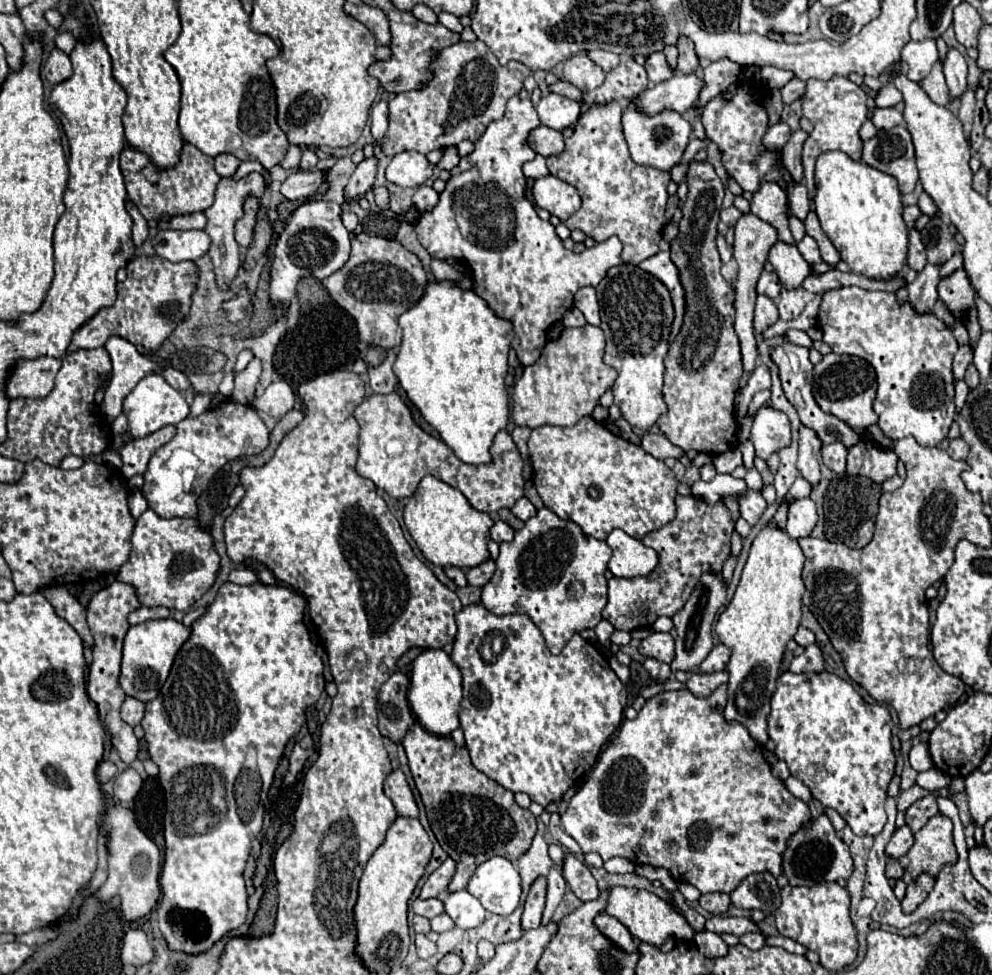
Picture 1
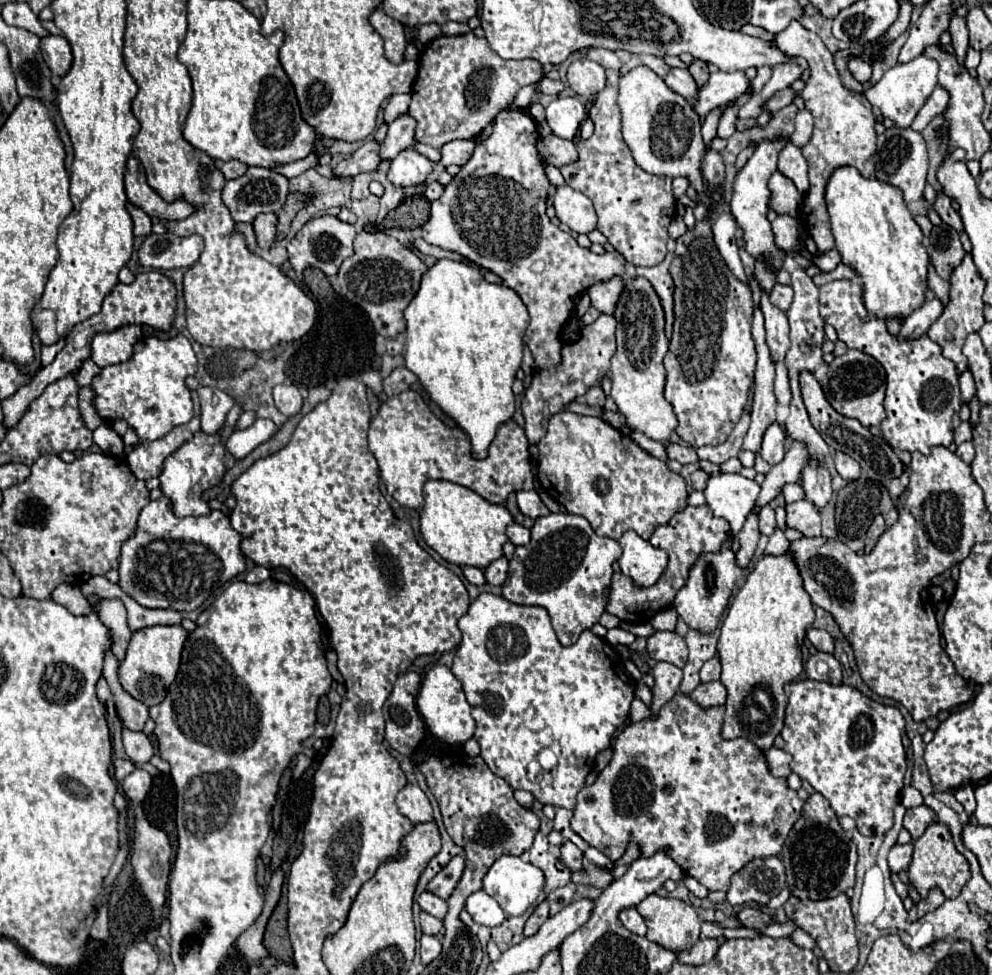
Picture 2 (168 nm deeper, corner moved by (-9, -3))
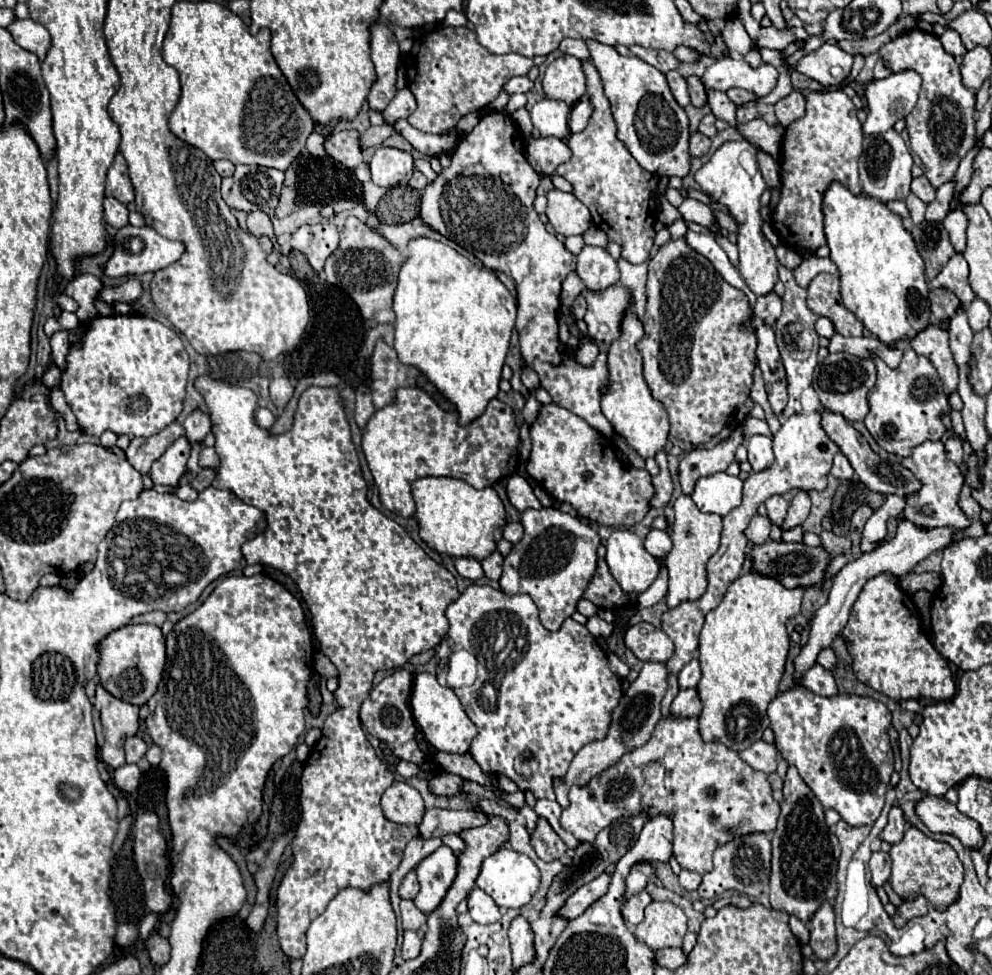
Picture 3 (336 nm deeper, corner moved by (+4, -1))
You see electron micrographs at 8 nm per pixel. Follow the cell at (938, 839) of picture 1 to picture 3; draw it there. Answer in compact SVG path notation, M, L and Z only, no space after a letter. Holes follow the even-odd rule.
M907 827L903 839L895 843L889 851L891 857L891 887L905 899L913 901L923 895L937 911L945 911L951 903L959 899L959 887L963 881L963 865L949 843L935 841L921 833L917 827Z

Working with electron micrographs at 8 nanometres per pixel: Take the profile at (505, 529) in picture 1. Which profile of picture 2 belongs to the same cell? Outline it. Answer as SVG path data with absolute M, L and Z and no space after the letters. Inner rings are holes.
M512 523L508 529L506 529L506 535L508 539L514 543L514 545L526 545L530 541L530 531L518 523Z

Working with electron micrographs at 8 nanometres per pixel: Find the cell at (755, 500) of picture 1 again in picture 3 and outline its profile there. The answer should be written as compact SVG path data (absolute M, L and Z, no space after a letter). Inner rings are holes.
M755 515L749 523L749 527L745 529L745 537L753 545L763 545L769 541L769 531L771 531L771 521L767 517Z

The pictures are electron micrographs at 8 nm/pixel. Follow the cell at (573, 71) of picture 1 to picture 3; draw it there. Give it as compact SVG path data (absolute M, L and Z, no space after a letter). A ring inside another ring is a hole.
M563 55L549 63L543 75L543 91L549 99L575 105L585 95L585 75L581 61L573 55Z

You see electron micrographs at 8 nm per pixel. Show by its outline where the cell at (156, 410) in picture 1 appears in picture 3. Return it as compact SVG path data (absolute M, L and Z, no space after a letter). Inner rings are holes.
M113 315L93 317L85 327L79 345L71 345L67 353L67 365L61 379L61 389L67 405L83 433L99 437L103 431L113 431L117 435L129 437L151 437L163 427L171 425L185 399L185 383L189 373L189 355L179 339L179 335L165 327L163 323L143 317L143 315Z

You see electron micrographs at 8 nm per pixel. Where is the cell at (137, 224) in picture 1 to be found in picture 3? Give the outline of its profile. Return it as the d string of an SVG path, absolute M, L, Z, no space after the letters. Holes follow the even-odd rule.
M105 197L103 201L103 219L105 223L109 223L115 229L121 229L121 225L127 225L127 207L123 203L119 203L115 197Z

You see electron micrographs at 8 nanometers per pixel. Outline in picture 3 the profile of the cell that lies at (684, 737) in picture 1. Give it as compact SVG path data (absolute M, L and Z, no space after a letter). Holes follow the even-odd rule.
M671 715L663 717L657 723L651 739L643 747L625 753L625 757L621 757L617 765L609 767L585 789L573 785L573 789L569 791L569 801L571 805L561 815L561 827L565 831L571 831L581 843L593 841L597 833L617 821L617 817L637 815L641 811L647 811L651 817L653 813L673 813L673 853L683 869L697 871L701 875L709 873L709 869L713 867L713 849L745 833L769 833L775 829L779 819L779 803L773 799L773 789L765 773L751 769L737 751L725 749L725 745L717 745L717 741L705 743L699 735L697 719L681 721Z

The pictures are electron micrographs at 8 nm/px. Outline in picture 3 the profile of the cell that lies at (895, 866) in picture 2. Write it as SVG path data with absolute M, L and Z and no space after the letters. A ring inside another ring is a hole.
M877 851L869 859L869 869L871 869L871 885L881 887L887 883L891 875L891 865L889 865L889 855L883 851Z

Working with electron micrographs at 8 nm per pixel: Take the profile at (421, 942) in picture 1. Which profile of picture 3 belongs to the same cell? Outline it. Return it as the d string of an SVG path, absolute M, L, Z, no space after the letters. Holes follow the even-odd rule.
M405 931L403 943L401 943L401 957L403 959L415 959L421 951L421 939L415 931Z

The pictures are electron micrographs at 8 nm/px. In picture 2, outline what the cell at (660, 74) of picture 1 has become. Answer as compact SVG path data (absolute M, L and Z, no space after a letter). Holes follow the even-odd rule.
M670 69L670 73L664 77L664 81L672 91L680 93L684 99L694 99L698 85L694 83L688 69Z

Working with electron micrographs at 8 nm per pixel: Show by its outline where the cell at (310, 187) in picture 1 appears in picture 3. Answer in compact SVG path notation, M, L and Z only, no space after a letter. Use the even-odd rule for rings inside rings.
M383 123L383 125L377 125L377 127L369 127L363 135L361 135L361 147L369 147L369 145L381 145L387 137L391 135L397 135L397 129L389 123Z

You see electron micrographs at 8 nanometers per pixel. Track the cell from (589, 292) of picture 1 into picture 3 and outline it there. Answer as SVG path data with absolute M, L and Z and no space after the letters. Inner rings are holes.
M585 245L577 255L577 273L587 289L605 289L619 281L617 261L603 247Z

